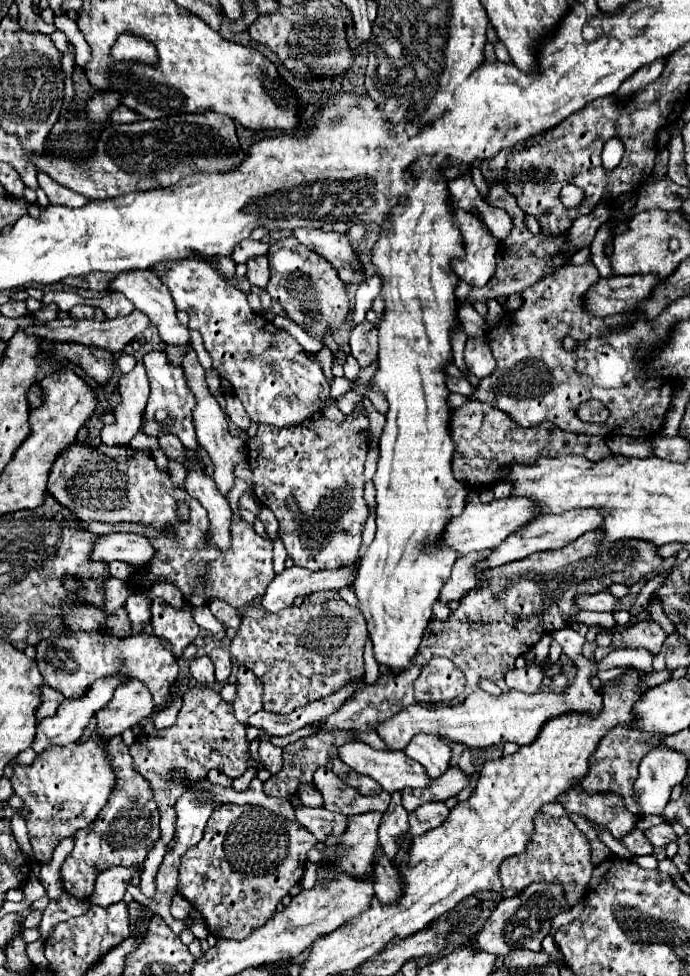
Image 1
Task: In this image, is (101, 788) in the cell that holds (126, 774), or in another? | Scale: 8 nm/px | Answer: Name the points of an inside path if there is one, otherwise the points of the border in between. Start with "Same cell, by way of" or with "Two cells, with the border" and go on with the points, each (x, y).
Two cells, with the border (97, 816), (105, 807), (105, 804), (107, 804), (107, 800), (116, 784), (116, 775), (114, 775), (114, 768), (110, 763), (110, 754), (108, 753)

